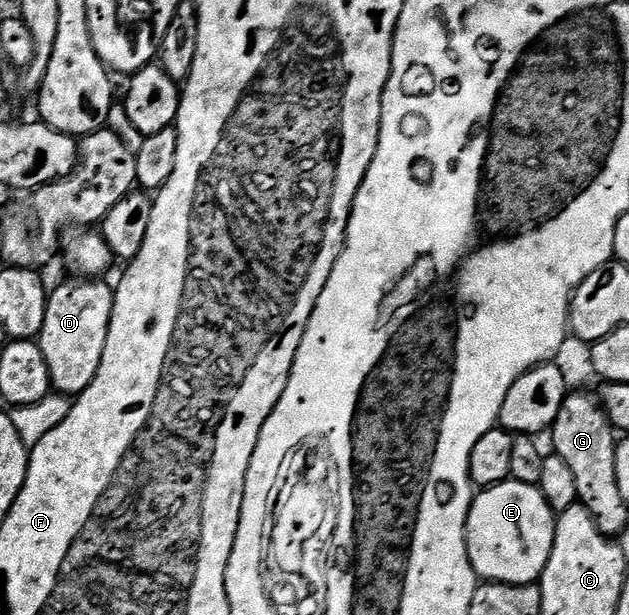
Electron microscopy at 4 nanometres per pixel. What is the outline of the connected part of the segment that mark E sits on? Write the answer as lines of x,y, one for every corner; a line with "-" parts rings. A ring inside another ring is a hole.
510,479
499,485
488,485
476,492
467,516
467,554
476,577
484,582
496,581
510,585
534,585
542,577
553,551
557,514
549,507
538,485

